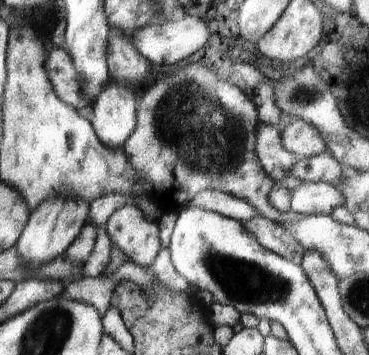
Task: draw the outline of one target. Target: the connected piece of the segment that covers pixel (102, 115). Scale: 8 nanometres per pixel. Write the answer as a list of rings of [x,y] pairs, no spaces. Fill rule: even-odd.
[[[115,81],[100,94],[94,107],[94,124],[99,138],[111,148],[123,148],[136,127],[135,92],[129,84]]]

